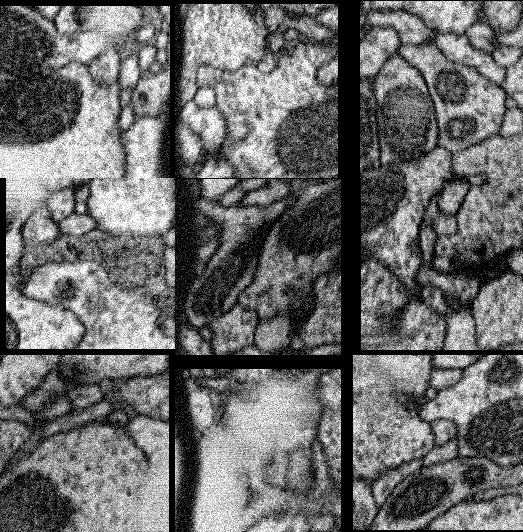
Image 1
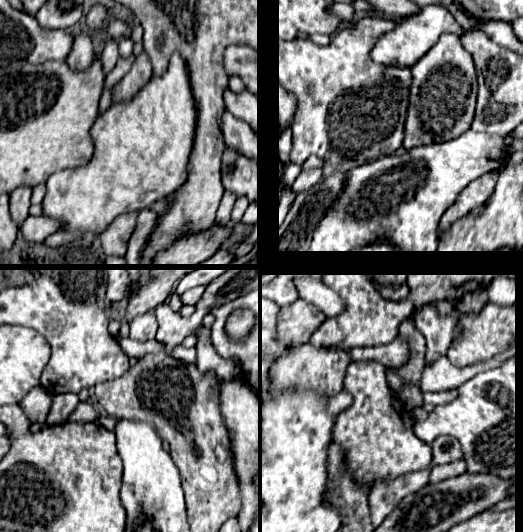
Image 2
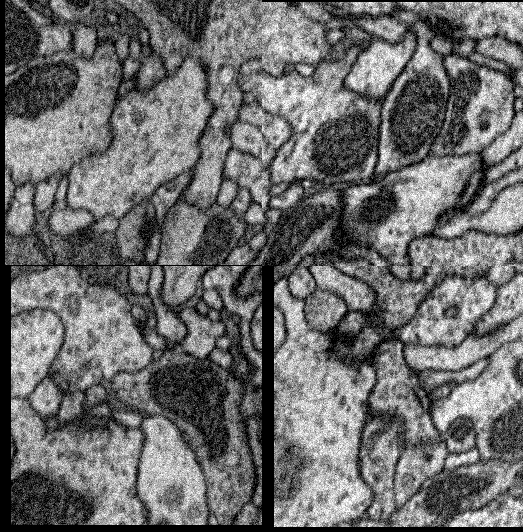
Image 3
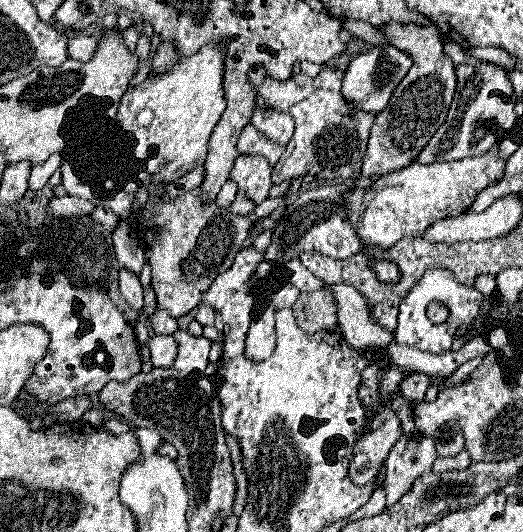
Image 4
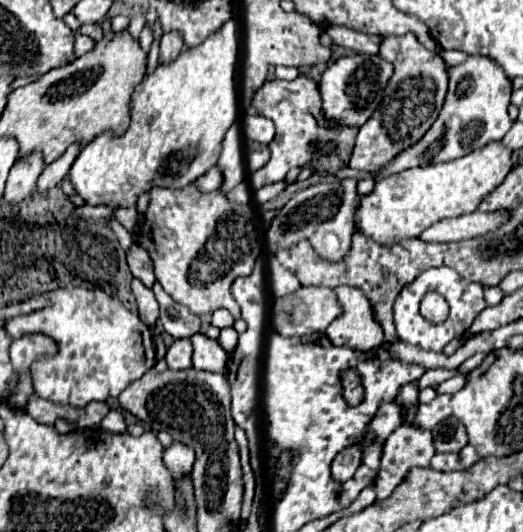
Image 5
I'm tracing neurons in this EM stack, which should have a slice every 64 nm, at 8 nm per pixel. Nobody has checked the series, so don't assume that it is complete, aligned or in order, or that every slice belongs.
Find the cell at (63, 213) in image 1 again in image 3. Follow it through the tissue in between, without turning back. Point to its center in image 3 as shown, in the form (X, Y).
(45, 190)

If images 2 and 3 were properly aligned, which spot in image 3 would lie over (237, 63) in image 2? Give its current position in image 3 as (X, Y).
(248, 77)

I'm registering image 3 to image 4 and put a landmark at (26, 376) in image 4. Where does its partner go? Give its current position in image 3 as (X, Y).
(40, 367)

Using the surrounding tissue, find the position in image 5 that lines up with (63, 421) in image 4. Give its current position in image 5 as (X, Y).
(85, 426)

